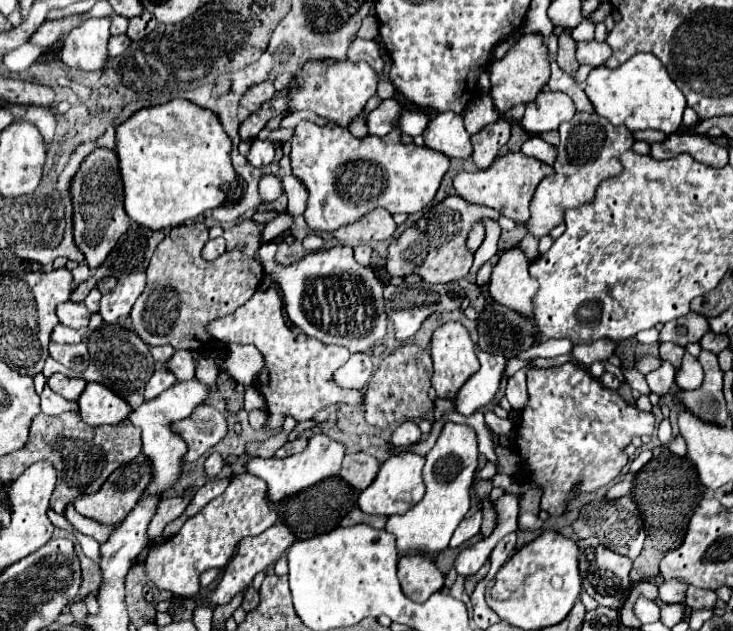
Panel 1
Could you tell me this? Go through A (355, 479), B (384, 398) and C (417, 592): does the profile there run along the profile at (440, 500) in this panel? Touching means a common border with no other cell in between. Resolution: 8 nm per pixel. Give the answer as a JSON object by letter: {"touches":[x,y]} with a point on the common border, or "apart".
{"A":"apart","B":"apart","C":{"touches":[416,553]}}

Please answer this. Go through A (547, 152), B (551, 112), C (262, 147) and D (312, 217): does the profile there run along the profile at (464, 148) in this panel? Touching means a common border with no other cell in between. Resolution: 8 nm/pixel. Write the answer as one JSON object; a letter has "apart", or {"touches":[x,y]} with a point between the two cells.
{"A":"apart","B":"apart","C":"apart","D":{"touches":[438,151]}}

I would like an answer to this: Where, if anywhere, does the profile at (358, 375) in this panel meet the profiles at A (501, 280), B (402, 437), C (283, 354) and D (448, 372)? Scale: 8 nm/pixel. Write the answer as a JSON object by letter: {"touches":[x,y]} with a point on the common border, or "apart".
{"A":"apart","B":"apart","C":{"touches":[334,379]},"D":"apart"}

